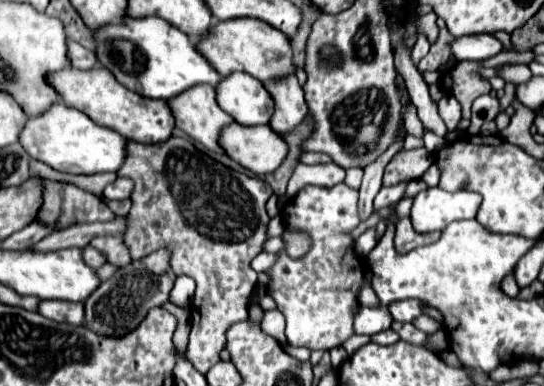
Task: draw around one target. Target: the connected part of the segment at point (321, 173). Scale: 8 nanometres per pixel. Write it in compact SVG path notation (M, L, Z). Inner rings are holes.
M325 163L325 165L297 165L289 185L287 185L287 197L293 199L297 191L303 185L319 185L319 187L331 187L337 185L345 179L345 169L335 165L335 163Z

